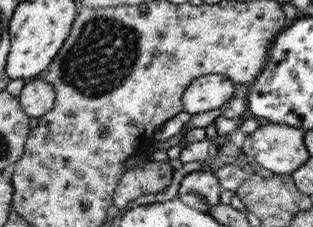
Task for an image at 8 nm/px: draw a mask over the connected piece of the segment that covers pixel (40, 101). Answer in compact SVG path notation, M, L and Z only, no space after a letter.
M44 80L28 81L22 88L19 103L30 117L40 118L56 105L56 89Z

